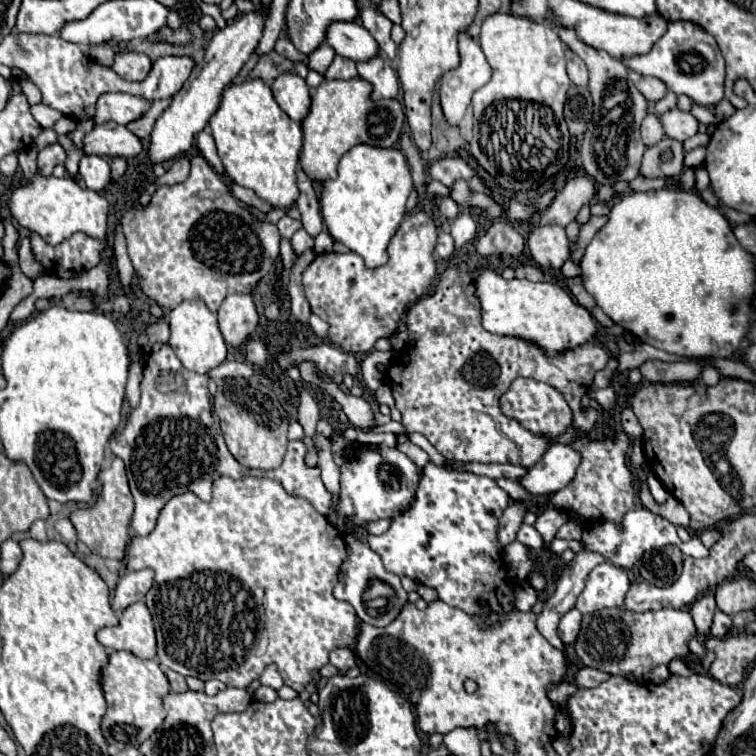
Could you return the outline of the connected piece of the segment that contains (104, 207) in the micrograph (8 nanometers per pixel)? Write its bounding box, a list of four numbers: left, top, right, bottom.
[10,153,108,245]

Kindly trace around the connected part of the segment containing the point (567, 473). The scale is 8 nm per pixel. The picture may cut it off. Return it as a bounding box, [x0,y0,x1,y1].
[520,445,580,495]

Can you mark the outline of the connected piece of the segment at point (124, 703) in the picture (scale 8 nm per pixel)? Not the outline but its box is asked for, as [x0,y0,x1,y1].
[102,651,170,749]

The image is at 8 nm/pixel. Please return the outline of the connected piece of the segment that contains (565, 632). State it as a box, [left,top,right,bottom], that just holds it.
[558,609,582,645]

